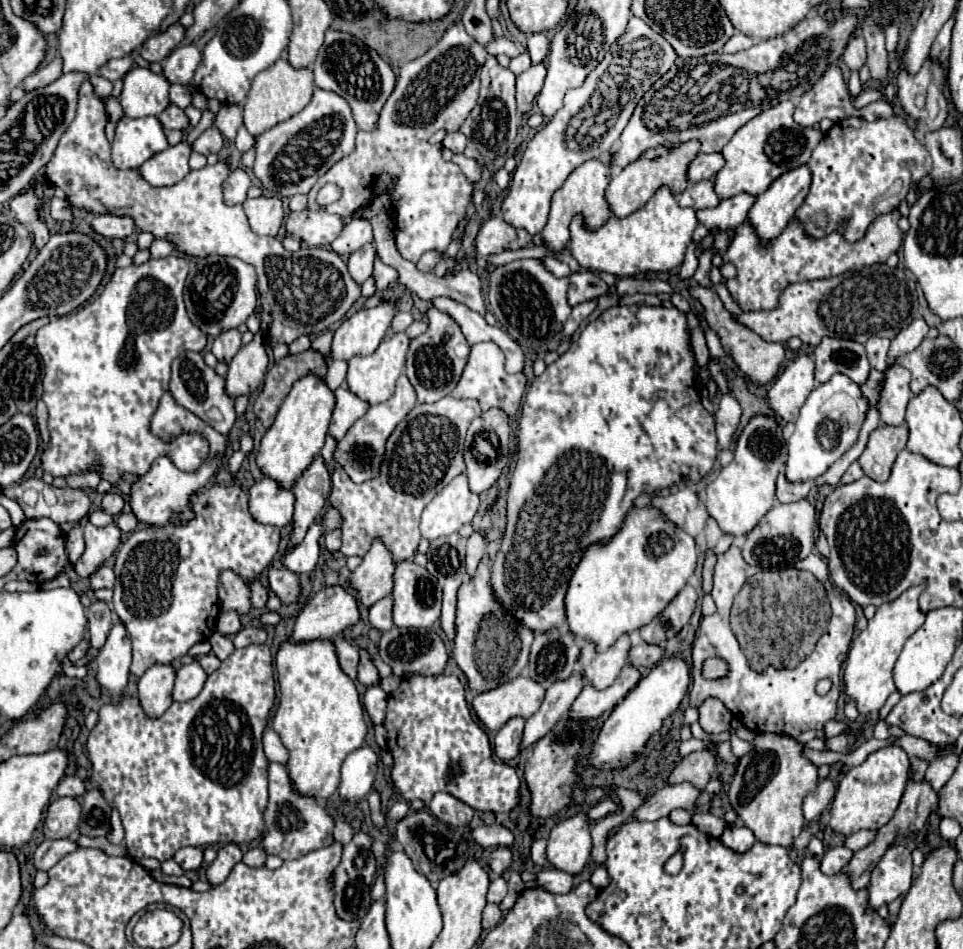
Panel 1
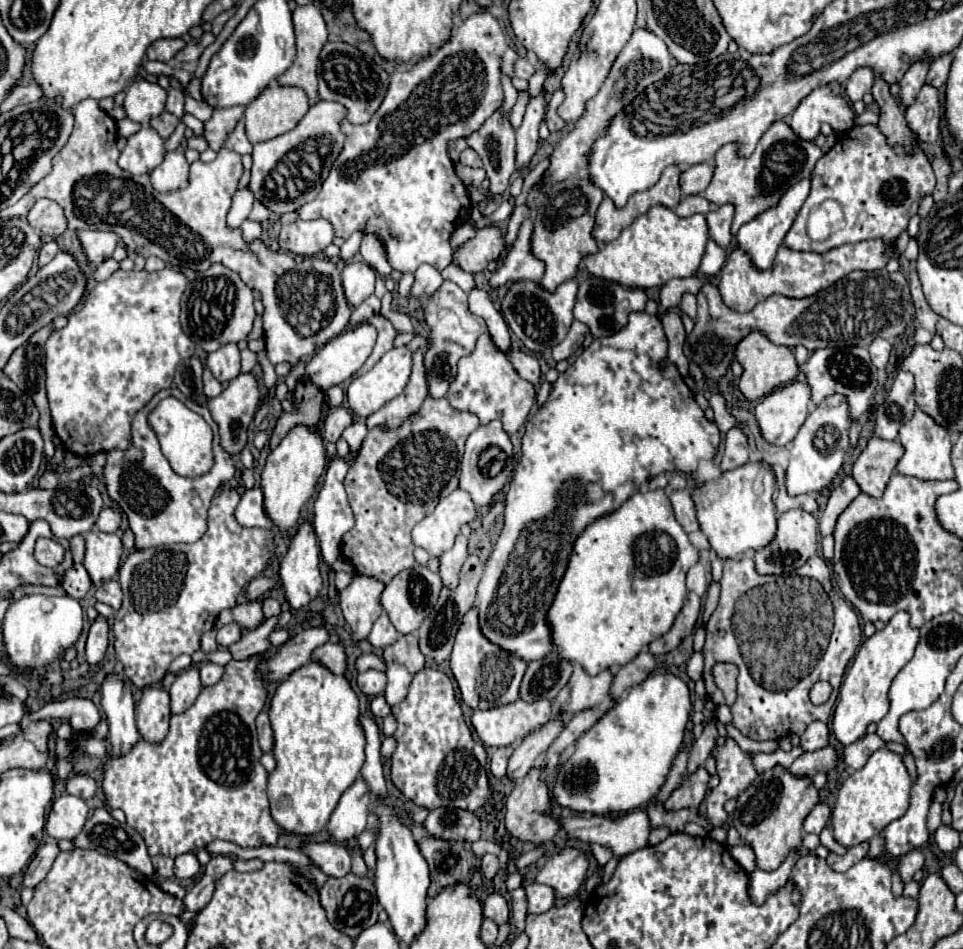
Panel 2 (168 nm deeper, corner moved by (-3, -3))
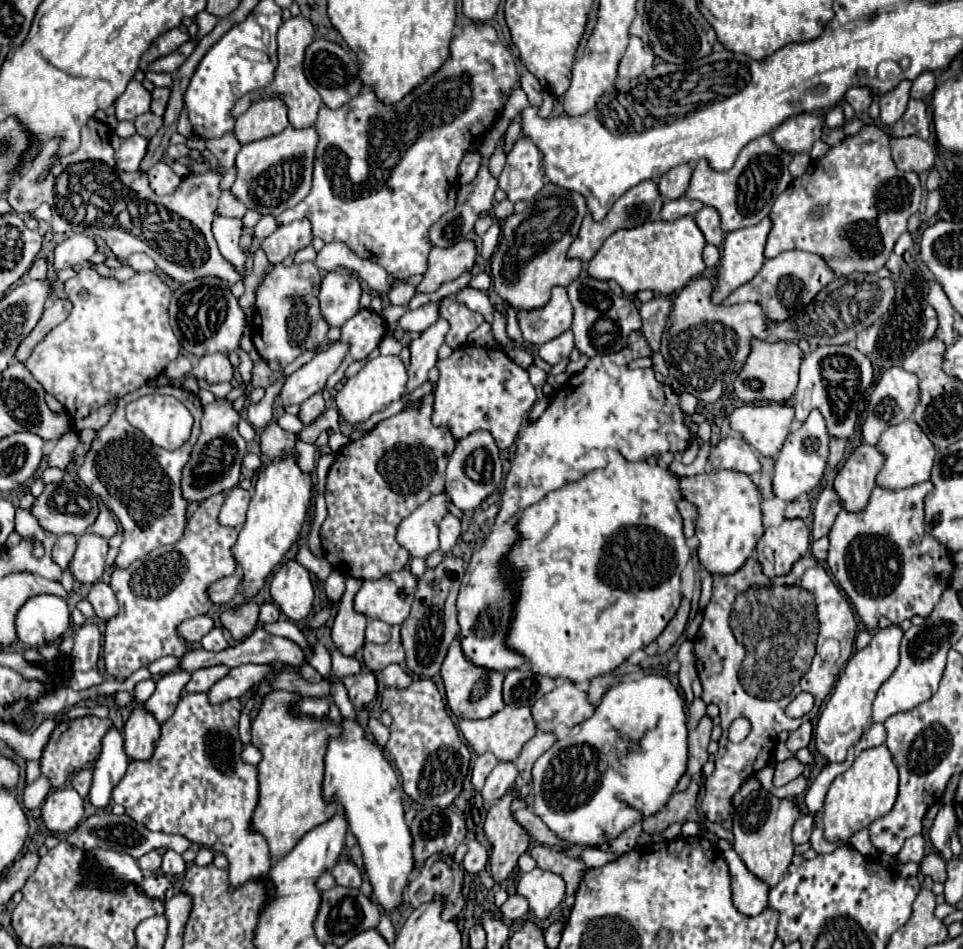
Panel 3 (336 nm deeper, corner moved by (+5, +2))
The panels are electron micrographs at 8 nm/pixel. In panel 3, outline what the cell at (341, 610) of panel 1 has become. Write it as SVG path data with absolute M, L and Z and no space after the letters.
M243 664L243 666L231 668L223 680L211 686L209 700L217 704L223 700L241 698L245 692L249 692L253 686L261 684L269 676L273 676L271 664Z

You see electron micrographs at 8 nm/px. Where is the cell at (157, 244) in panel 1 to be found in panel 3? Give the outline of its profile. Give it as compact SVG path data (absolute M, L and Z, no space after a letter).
M131 254L127 258L127 264L135 270L135 272L153 272L157 266L155 262L147 256L147 254Z

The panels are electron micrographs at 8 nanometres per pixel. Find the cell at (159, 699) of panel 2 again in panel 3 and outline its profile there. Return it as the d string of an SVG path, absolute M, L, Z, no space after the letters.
M137 704L125 722L123 734L127 756L133 760L149 760L159 740L159 722L143 704Z

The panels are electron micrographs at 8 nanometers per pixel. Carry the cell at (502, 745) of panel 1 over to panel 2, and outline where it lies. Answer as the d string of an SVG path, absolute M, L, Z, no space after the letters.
M499 747L499 749L495 749L495 751L491 753L491 765L489 765L489 769L491 769L491 773L493 773L495 777L501 779L501 777L505 775L507 761L509 761L511 753L513 753L513 747Z

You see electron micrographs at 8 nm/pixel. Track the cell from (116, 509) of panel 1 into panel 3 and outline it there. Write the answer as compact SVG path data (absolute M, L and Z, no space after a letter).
M105 506L101 508L95 524L91 526L91 532L93 532L93 534L99 534L99 536L103 536L103 538L111 538L111 536L117 532L115 518L113 518L113 514L111 514Z

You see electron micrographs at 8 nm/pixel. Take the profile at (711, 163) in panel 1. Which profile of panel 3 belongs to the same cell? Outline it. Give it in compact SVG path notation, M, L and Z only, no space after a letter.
M681 164L671 168L667 174L663 174L659 178L659 192L665 198L681 198L685 196L689 182L691 182L691 174L693 174L693 166L691 164Z

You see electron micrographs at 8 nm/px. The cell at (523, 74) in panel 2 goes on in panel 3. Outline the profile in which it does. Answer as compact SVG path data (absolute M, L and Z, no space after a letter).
M523 70L521 76L519 76L519 84L529 98L529 104L539 106L541 104L541 84L539 84L539 80L529 70Z

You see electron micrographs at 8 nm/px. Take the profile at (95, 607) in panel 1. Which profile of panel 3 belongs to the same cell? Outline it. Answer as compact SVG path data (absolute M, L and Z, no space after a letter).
M85 622L75 632L75 646L69 654L73 670L91 670L97 666L101 650L101 632L93 622Z

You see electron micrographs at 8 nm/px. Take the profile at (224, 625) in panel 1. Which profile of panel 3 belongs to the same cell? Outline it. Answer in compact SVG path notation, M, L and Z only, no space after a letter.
M213 628L209 634L203 636L201 646L203 646L205 650L213 650L213 652L219 652L219 650L227 648L227 640L225 640L225 636L223 636L223 630L221 630L221 628Z

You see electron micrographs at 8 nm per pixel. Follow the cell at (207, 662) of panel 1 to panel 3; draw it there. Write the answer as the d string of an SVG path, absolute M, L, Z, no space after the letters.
M209 666L209 668L199 668L191 672L191 680L185 686L187 692L207 692L217 680L221 680L229 672L227 666Z

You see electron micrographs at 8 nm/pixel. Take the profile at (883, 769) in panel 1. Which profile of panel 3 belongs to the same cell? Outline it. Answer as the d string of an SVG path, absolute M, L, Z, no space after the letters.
M877 746L863 750L851 768L839 774L827 792L823 806L823 828L829 842L847 840L861 828L867 828L875 818L881 818L891 812L899 796L899 774L893 764L893 756L887 746Z

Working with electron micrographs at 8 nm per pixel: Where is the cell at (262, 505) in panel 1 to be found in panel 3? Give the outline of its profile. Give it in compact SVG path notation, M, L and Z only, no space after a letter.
M241 486L231 488L227 494L227 500L219 512L219 524L235 526L235 528L243 526L249 500L251 500L251 494L247 490L243 490Z

